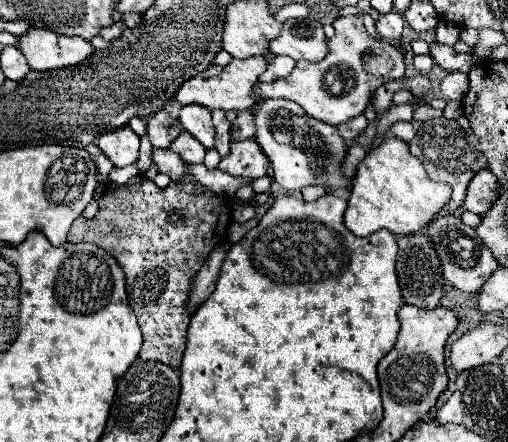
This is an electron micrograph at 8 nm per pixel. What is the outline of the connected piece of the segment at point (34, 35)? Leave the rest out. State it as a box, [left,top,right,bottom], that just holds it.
[19,29,95,71]

